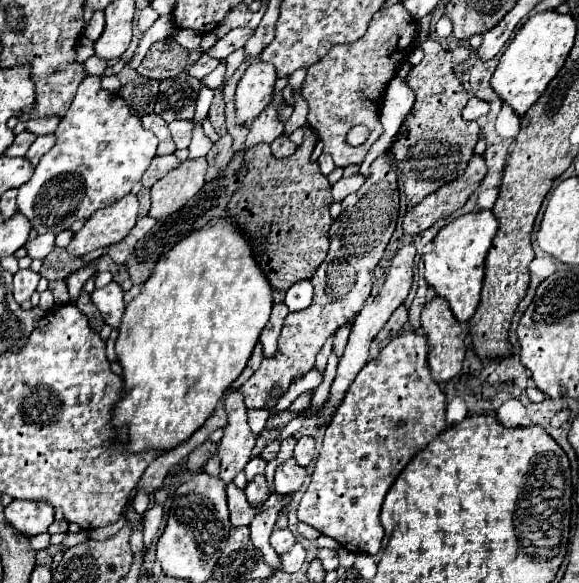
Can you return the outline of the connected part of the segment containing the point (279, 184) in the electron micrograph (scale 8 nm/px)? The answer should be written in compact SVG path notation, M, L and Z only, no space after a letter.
M309 125L303 127L303 143L289 157L277 159L271 153L269 143L259 143L245 151L249 173L237 193L233 193L227 205L227 219L247 237L253 257L265 273L269 285L275 291L287 291L293 283L309 279L317 265L325 259L329 249L329 205L333 203L331 185L319 171L317 161L311 161L311 153L317 143L317 135Z

